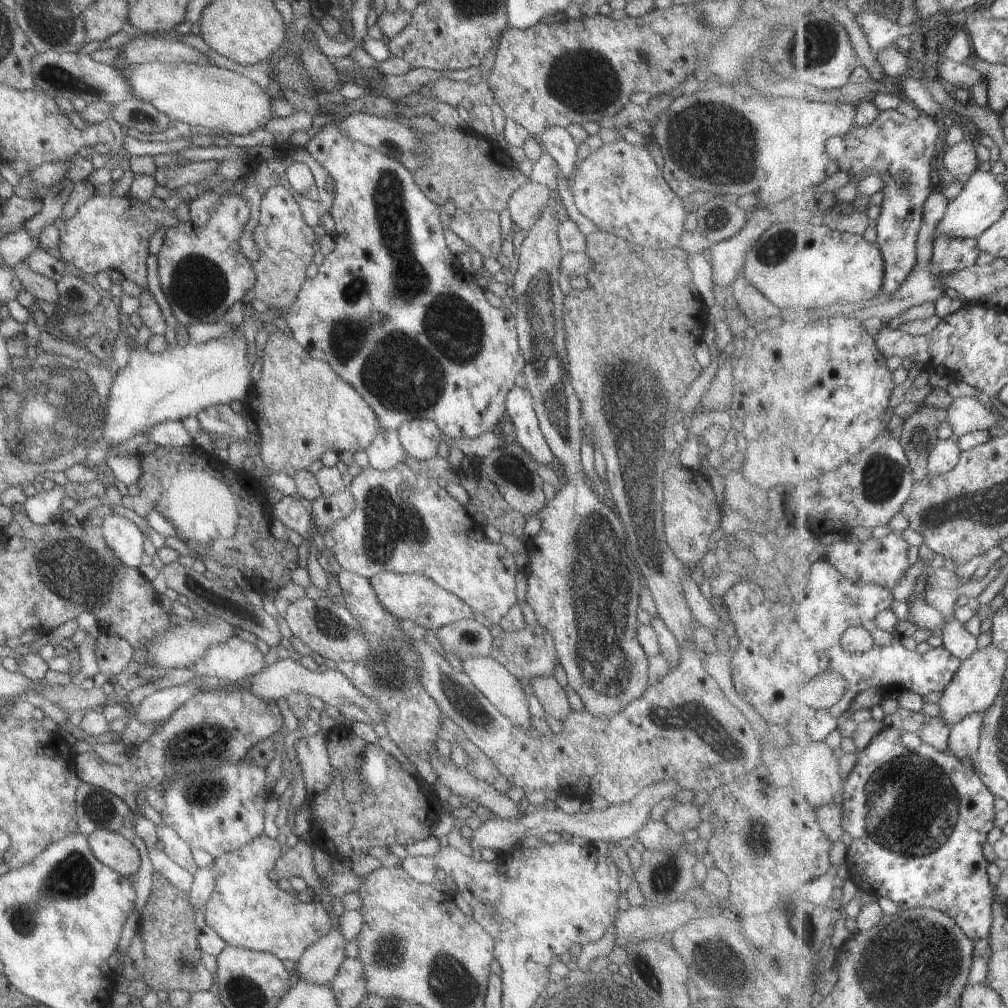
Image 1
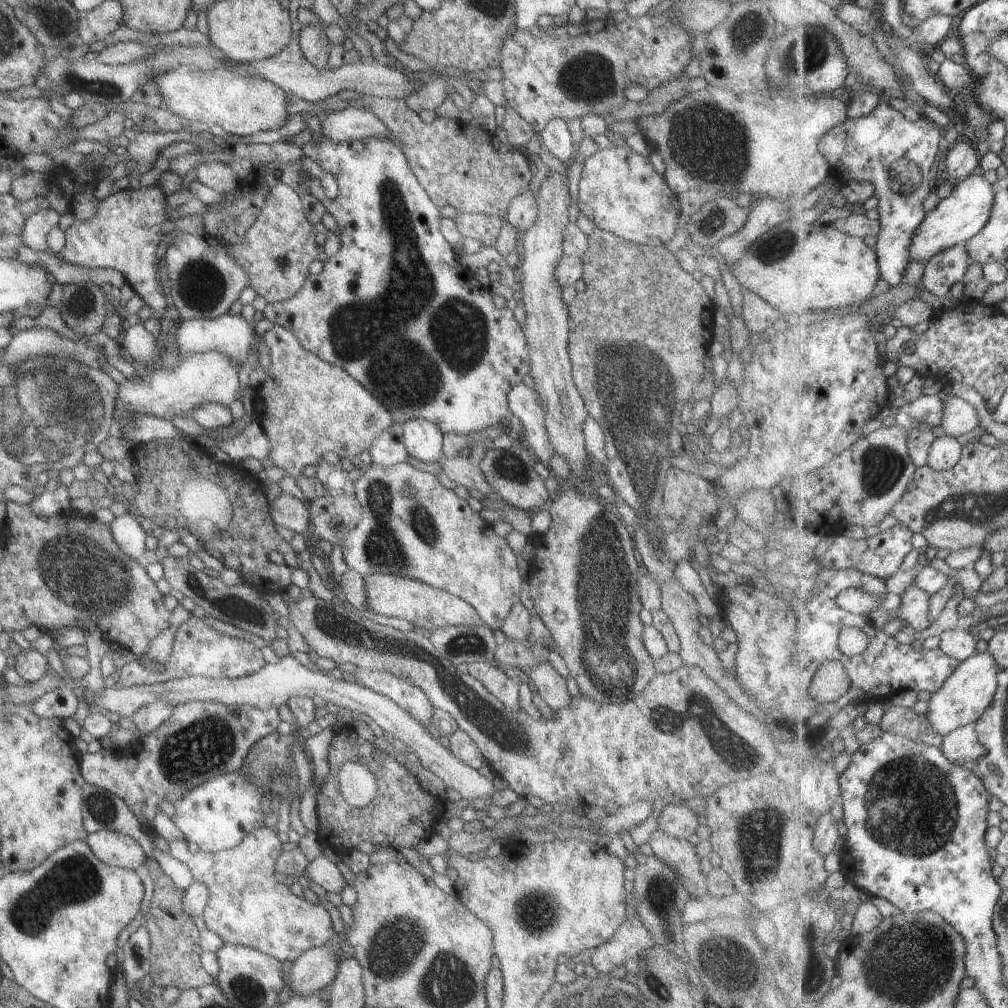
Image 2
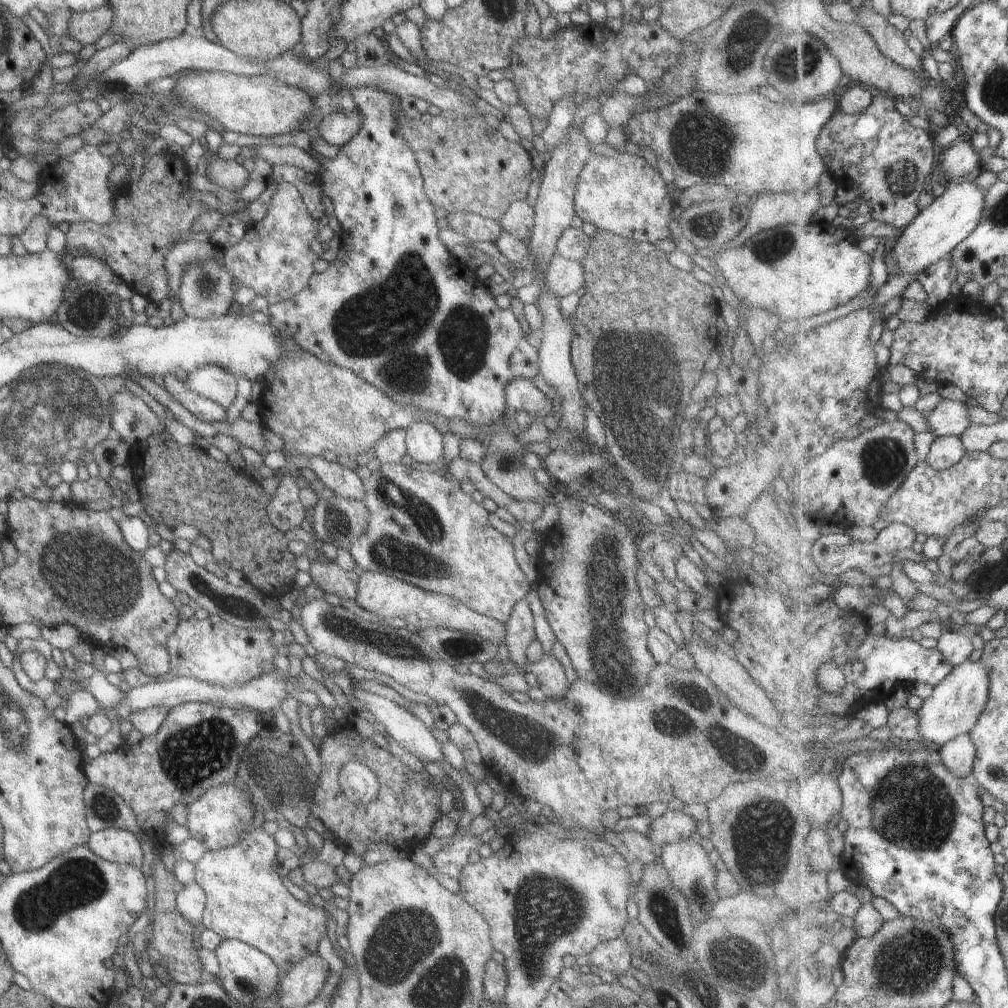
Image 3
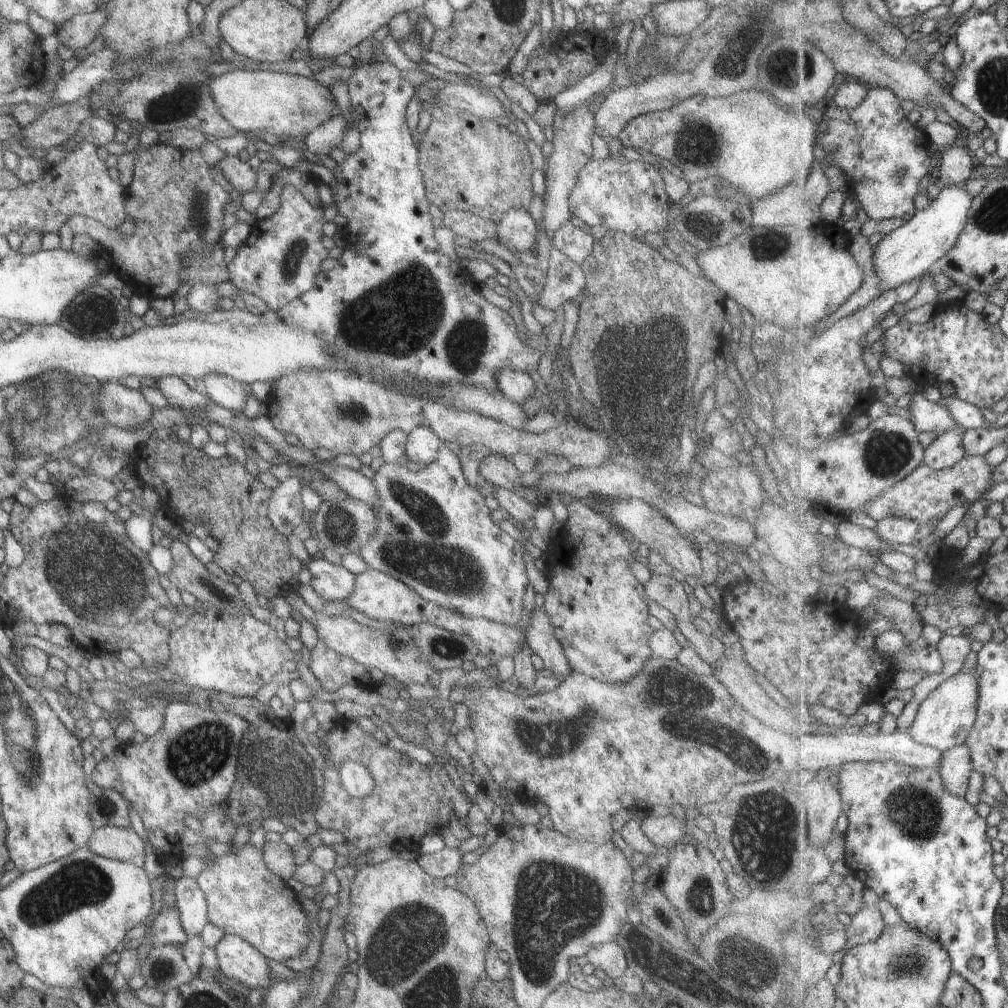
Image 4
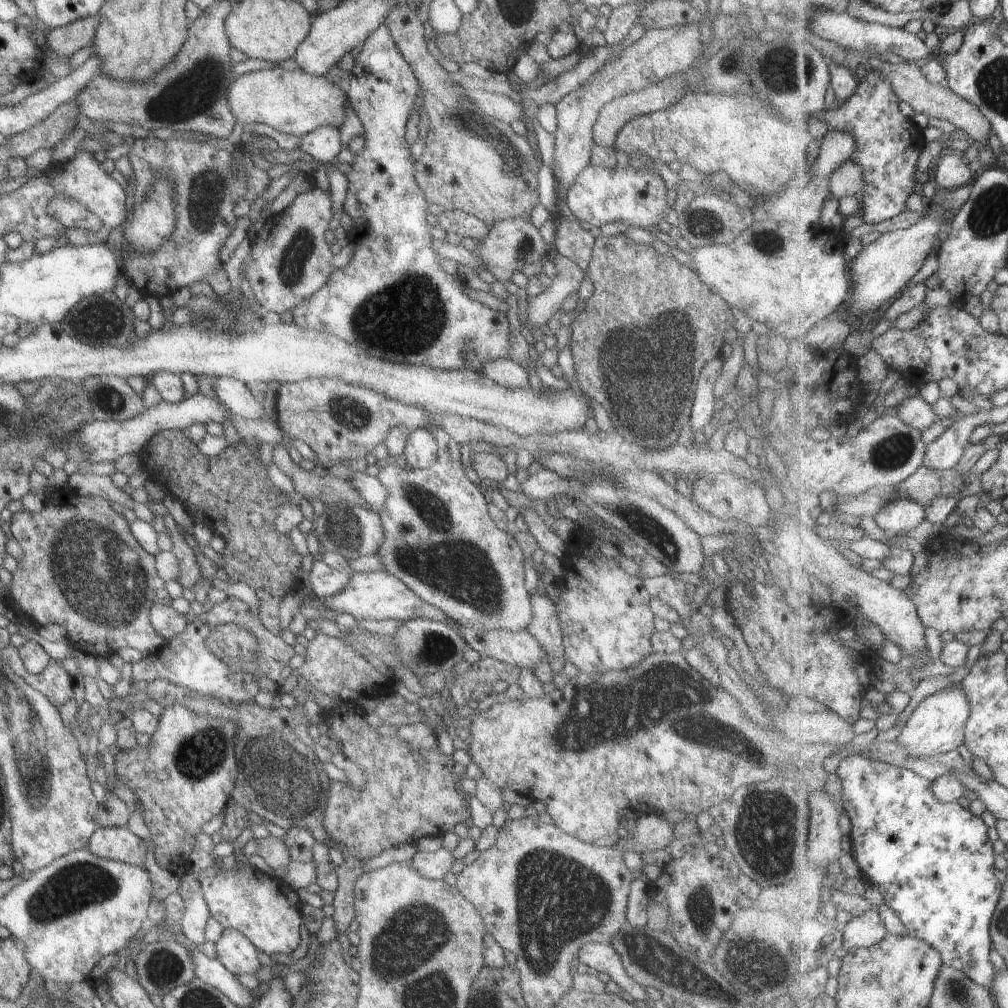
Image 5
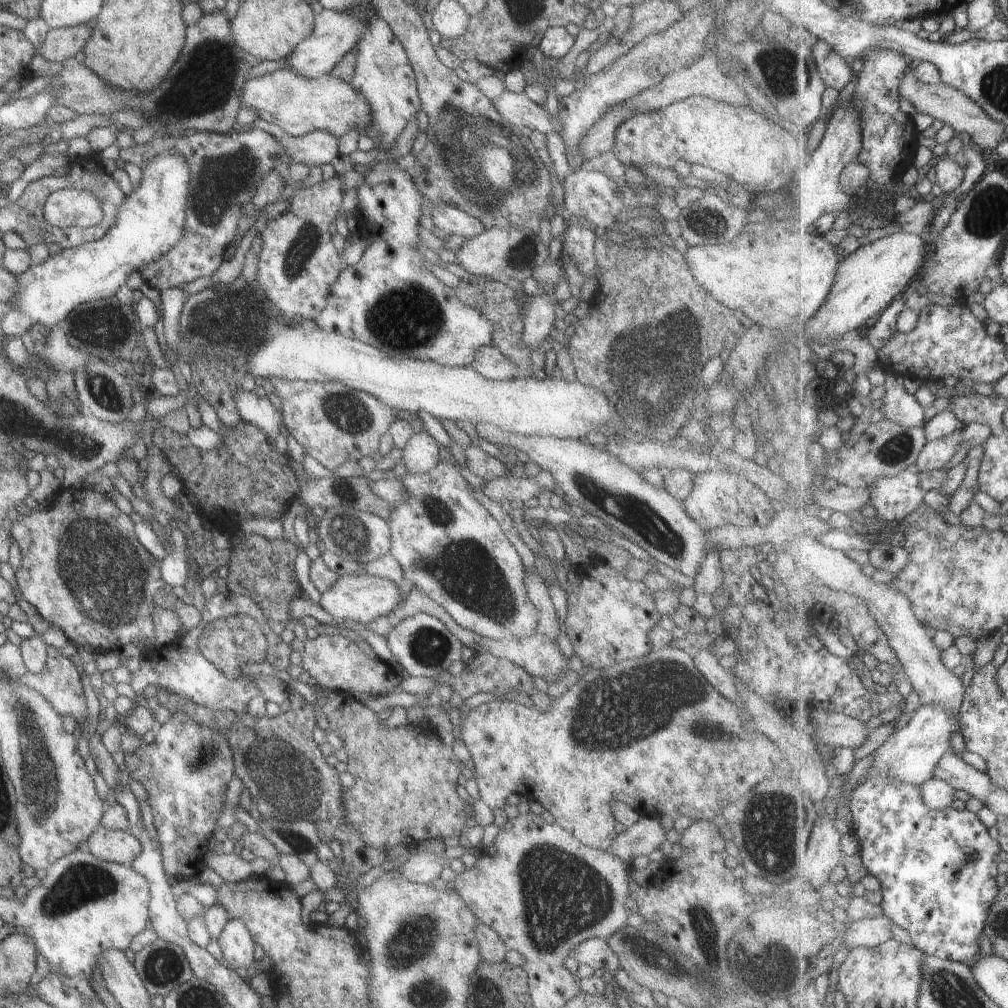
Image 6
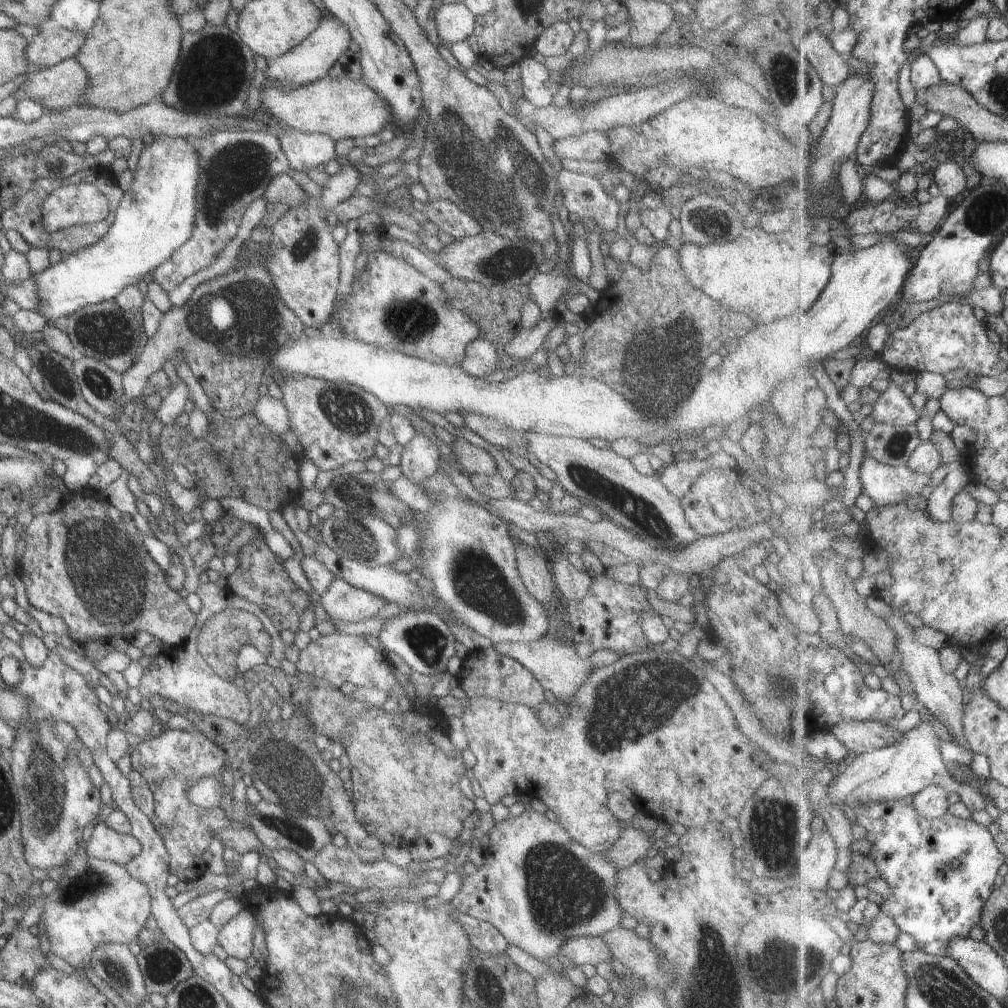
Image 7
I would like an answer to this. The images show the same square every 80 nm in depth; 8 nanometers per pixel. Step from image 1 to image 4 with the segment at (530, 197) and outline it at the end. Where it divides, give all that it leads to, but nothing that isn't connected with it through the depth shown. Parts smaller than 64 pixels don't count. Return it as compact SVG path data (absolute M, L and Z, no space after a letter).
M513 208L505 211L496 222L495 240L509 251L534 252L538 226L529 215L529 209Z

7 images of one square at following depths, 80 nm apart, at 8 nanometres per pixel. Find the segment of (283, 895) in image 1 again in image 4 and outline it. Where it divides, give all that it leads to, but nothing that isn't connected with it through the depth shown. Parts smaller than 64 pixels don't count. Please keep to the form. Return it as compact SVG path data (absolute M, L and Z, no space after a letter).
M246 843L234 854L229 850L224 856L214 856L210 866L204 860L204 868L194 882L204 895L207 923L219 928L224 935L241 938L266 960L283 963L283 960L299 956L307 947L306 914L294 891L263 865L262 848L257 849Z

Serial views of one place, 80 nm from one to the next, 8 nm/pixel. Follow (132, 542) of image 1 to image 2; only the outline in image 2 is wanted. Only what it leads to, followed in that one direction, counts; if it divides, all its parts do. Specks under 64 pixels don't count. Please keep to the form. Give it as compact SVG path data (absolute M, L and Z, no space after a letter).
M133 514L117 516L108 524L113 540L118 544L118 547L129 558L136 561L147 558L143 546L143 540L145 540L146 535L139 526L140 525Z

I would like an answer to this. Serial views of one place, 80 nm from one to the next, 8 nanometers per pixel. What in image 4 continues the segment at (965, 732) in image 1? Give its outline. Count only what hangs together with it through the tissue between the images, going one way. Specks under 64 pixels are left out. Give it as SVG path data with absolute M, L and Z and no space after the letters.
M963 743L944 751L944 761L940 768L944 787L953 796L963 797L969 792L969 776L971 776L971 749Z

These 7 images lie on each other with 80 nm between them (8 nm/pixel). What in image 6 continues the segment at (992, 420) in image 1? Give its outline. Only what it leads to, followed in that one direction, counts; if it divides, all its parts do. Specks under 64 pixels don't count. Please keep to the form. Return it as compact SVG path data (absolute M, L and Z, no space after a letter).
M888 371L886 389L879 404L879 410L886 418L905 427L926 426L926 407L919 402L916 395L909 394L903 386L904 376Z

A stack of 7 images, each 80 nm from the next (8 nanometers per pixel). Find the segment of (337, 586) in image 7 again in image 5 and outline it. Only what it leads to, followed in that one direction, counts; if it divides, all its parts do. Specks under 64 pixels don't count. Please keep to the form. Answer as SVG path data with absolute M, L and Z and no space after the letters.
M382 572L352 573L347 580L347 586L339 590L339 594L333 594L329 598L323 598L320 603L329 610L341 614L350 614L353 619L362 618L365 620L413 620L423 618L445 624L452 628L449 621L451 618L442 614L441 610L422 602L407 586L404 586L397 578Z

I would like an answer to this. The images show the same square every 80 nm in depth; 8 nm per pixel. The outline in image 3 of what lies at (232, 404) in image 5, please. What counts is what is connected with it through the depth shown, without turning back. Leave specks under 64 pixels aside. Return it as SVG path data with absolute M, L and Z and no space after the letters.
M204 364L193 372L182 375L185 377L182 385L187 390L216 402L224 409L233 402L237 378L229 371L212 364Z

